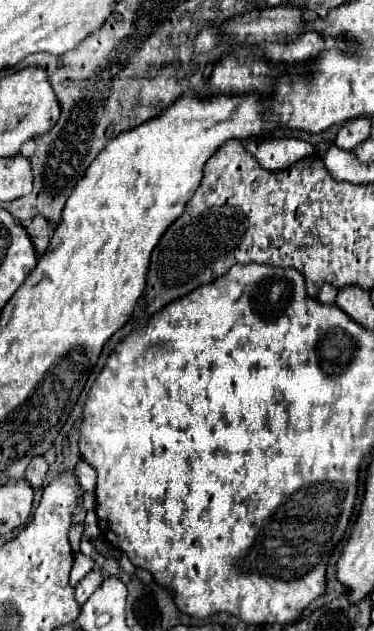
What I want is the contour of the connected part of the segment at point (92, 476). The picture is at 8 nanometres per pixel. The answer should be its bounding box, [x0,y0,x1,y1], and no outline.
[76,461,96,495]

